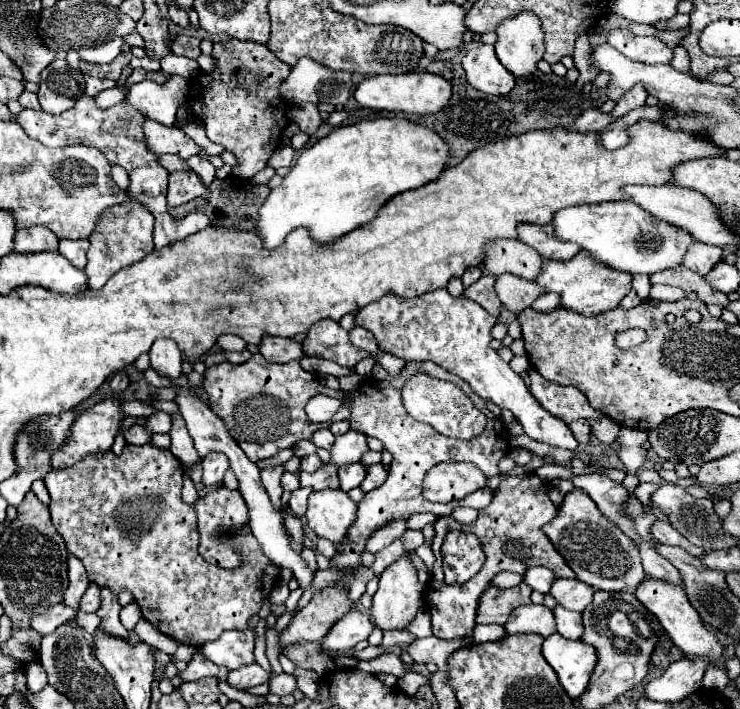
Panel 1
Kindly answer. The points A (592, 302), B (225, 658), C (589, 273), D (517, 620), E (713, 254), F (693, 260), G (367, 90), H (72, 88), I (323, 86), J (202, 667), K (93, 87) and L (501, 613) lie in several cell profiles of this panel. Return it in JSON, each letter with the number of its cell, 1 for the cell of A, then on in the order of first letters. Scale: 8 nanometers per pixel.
{"A":1,"B":2,"C":1,"D":3,"E":4,"F":4,"G":5,"H":6,"I":7,"J":8,"K":9,"L":10}

